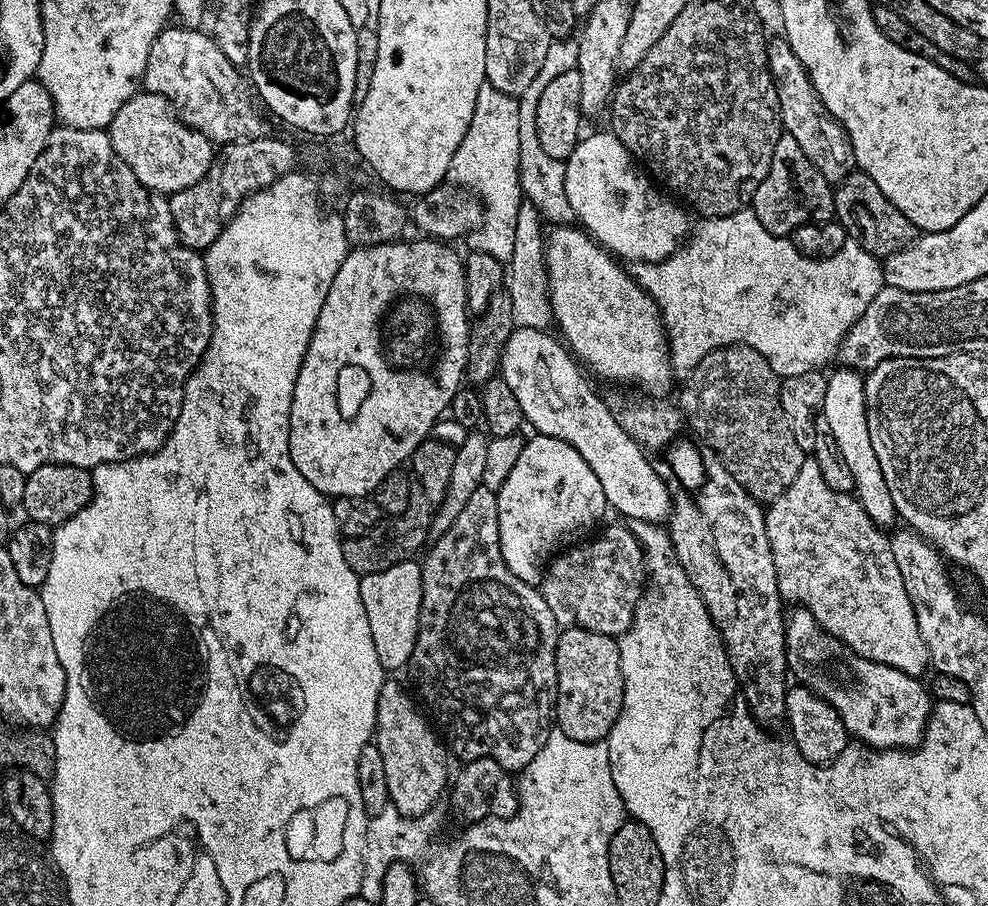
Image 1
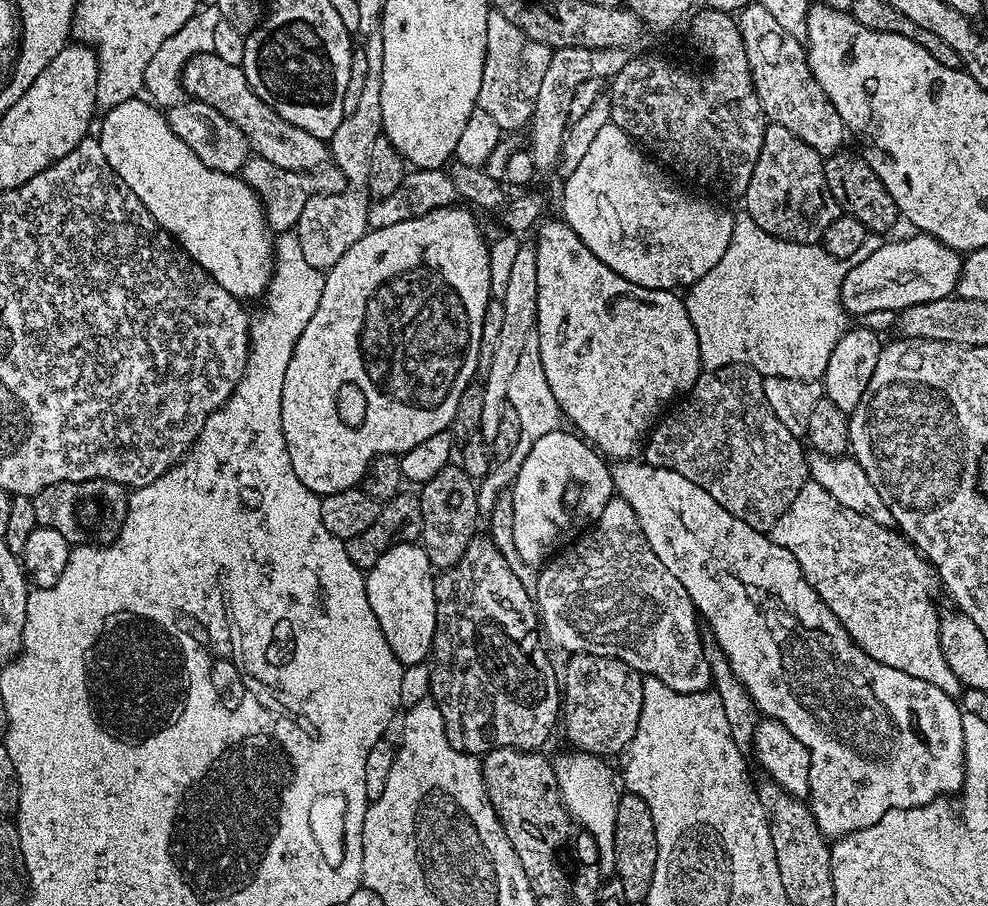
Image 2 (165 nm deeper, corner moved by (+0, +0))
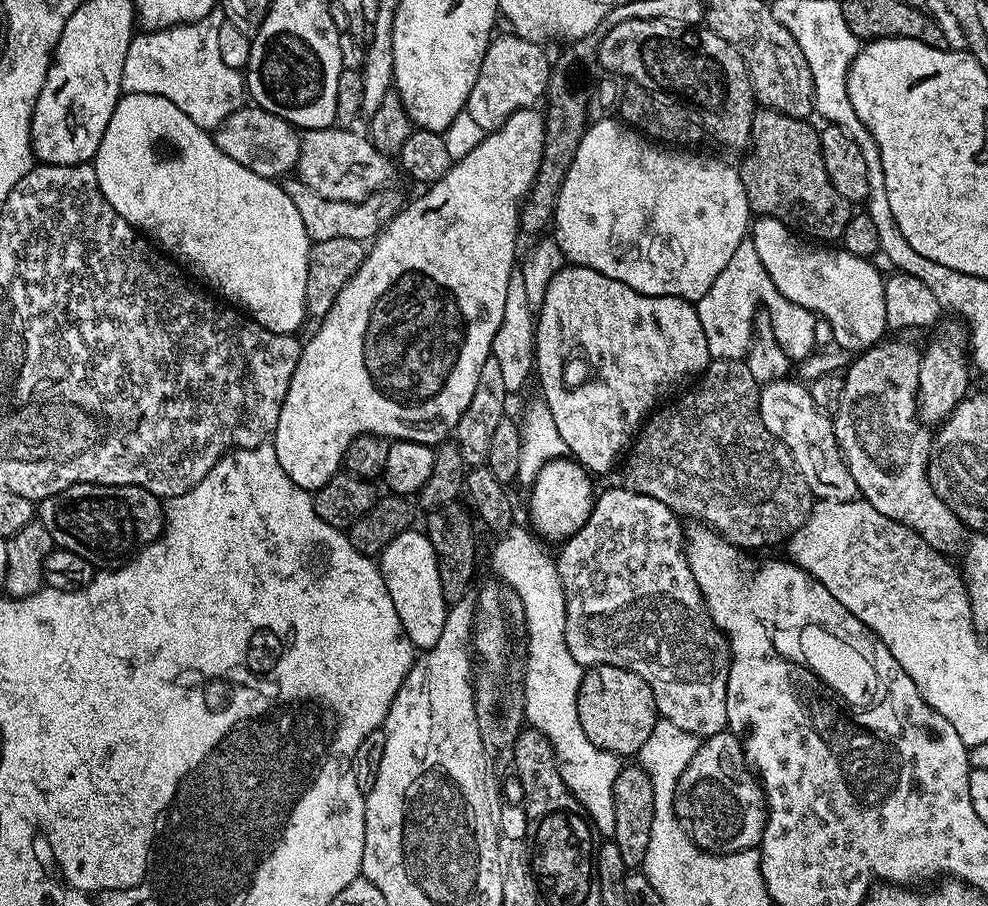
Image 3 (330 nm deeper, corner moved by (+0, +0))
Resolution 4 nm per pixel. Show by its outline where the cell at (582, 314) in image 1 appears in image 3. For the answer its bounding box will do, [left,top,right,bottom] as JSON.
[534,266,710,474]

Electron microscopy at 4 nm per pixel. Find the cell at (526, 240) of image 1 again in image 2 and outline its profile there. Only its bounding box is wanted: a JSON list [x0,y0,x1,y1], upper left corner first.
[477,332,563,518]

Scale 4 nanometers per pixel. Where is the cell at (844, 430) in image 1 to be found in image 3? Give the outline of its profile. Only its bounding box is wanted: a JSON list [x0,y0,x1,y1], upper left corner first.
[750,216,887,354]

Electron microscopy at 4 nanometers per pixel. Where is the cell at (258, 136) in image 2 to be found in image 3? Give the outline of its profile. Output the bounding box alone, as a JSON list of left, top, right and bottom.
[295,128,393,204]

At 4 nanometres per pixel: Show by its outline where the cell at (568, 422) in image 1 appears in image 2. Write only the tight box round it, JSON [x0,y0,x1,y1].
[611,459,964,838]

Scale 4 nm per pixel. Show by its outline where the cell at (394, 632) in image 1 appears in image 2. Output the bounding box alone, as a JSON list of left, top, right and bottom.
[364,543,436,666]

